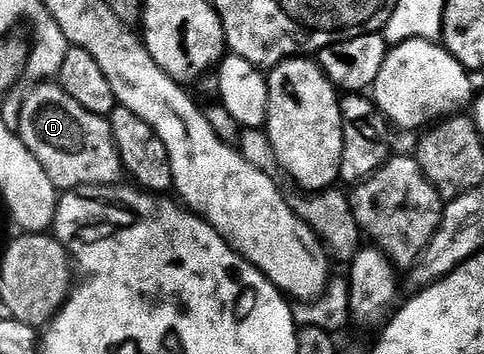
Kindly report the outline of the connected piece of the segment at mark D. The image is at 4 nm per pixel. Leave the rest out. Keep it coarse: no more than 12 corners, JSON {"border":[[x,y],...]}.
{"border":[[55,81],[19,104],[17,134],[60,192],[124,178],[110,118]]}

